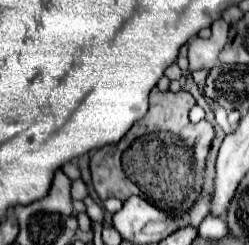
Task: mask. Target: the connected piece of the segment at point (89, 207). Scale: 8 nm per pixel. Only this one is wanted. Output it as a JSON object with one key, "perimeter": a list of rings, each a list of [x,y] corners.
{"perimeter":[[[84,198],[84,204],[86,204],[86,214],[88,214],[92,220],[102,222],[102,218],[104,218],[104,210],[102,210],[102,206],[98,206],[92,198]]]}

